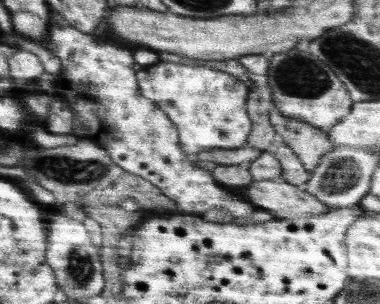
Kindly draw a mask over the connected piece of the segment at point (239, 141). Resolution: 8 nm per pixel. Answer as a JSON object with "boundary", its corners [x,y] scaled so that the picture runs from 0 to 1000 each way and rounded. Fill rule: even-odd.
{"boundary":[[[416,201],[411,211],[363,234],[358,257],[374,316],[389,313],[389,326],[416,359],[432,359],[429,368],[455,395],[458,418],[474,438],[479,497],[487,497],[492,510],[513,510],[532,493],[582,493],[584,487],[603,493],[650,477],[663,424],[647,349],[658,293],[647,276],[616,257],[616,247],[600,247],[595,234],[558,230],[553,220],[511,220],[484,207]]]}

